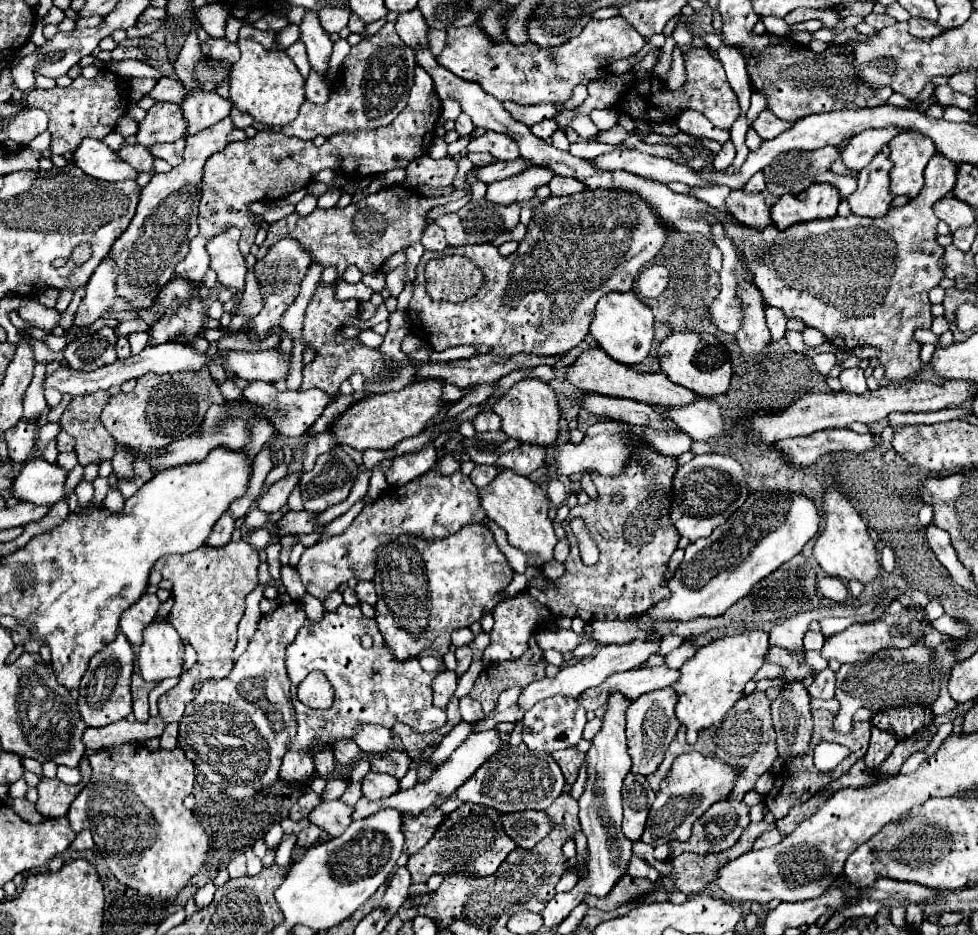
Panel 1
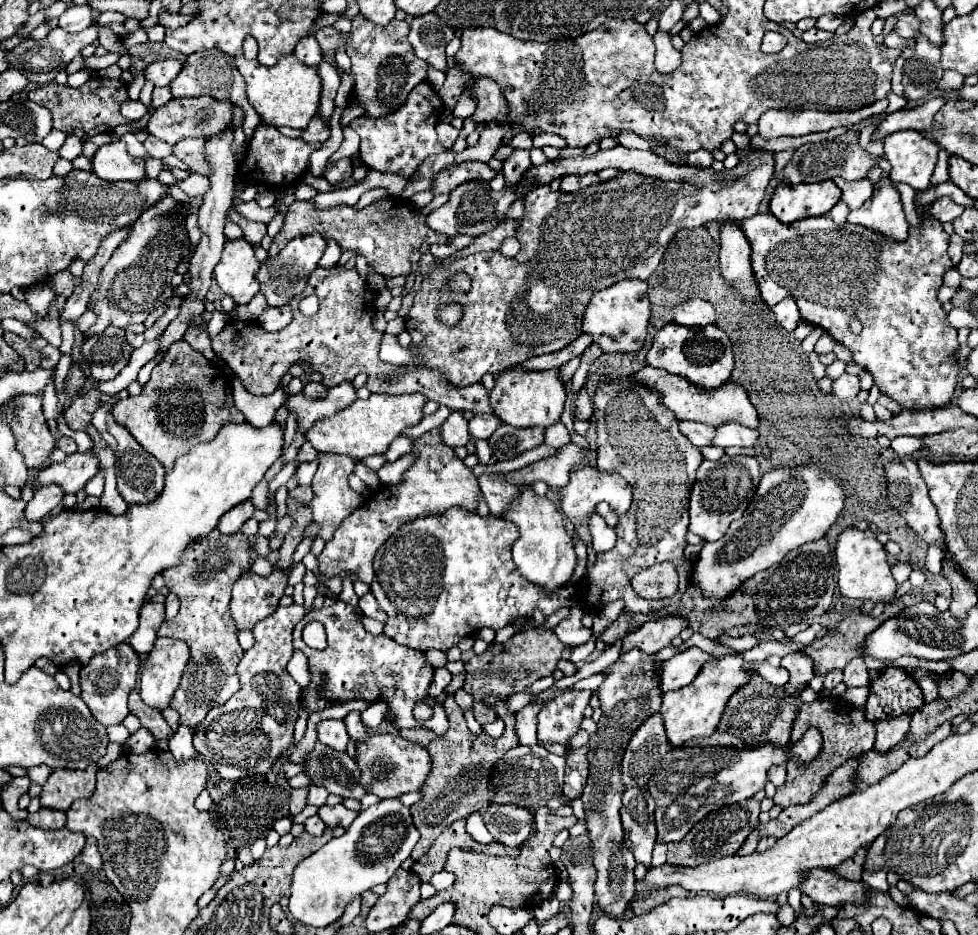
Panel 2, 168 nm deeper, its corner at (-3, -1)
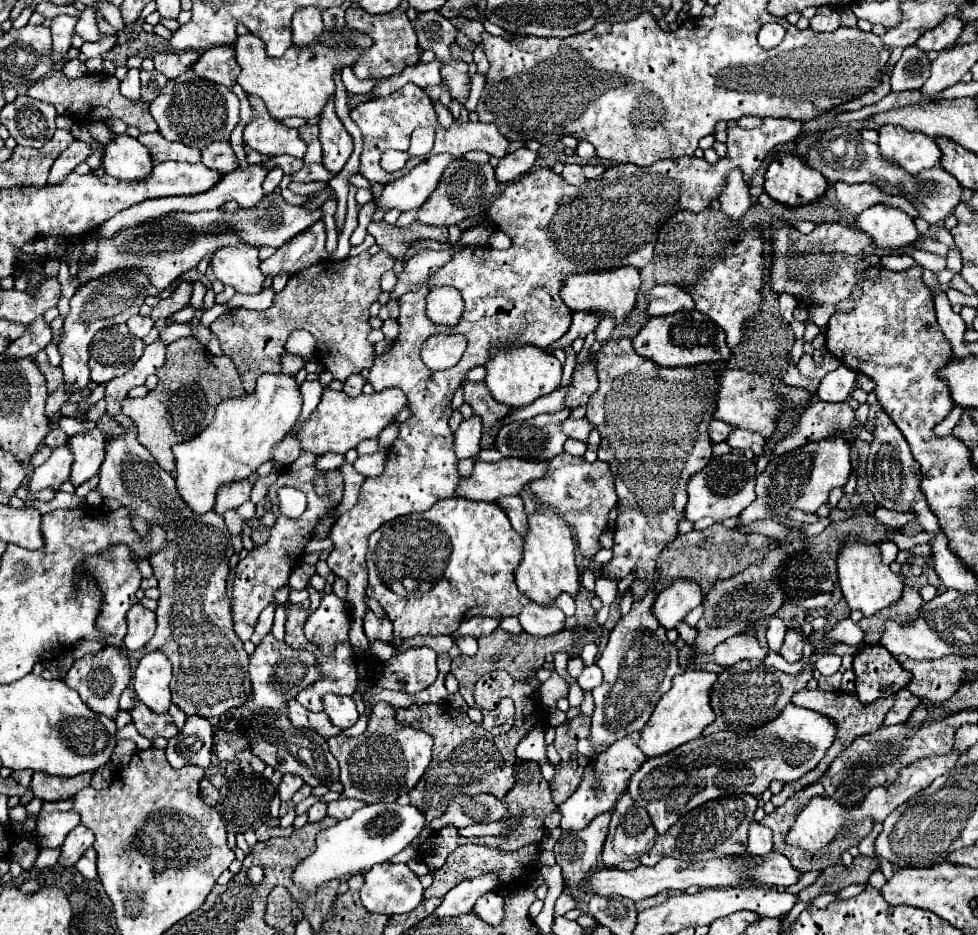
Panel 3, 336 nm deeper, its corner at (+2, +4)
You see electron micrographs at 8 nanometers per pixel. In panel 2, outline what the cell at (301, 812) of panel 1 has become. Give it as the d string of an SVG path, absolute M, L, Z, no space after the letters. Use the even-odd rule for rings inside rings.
M306 787L292 789L292 797L290 797L290 815L298 815L298 813L306 807L306 795L308 795L308 789L306 789Z

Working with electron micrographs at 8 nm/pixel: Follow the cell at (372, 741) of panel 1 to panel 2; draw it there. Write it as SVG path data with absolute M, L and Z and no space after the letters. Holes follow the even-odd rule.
M350 711L344 717L344 723L346 723L346 731L348 731L350 739L354 739L356 743L362 743L364 739L368 739L368 731L360 719L360 711Z

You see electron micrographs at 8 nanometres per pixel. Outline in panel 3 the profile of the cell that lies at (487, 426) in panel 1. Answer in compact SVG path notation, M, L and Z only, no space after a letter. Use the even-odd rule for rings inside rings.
M471 416L469 420L463 420L455 436L455 454L457 458L475 458L479 454L479 440L481 440L483 422L479 416Z

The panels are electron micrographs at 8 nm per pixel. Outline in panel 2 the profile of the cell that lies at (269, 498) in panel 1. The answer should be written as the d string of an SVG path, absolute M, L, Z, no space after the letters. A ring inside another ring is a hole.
M314 459L312 463L300 463L300 467L298 467L298 471L296 471L298 483L300 483L300 485L310 485L316 469L318 469L318 459Z

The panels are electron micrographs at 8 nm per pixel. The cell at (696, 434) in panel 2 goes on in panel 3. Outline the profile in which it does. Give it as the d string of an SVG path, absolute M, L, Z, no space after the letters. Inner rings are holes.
M711 420L707 426L707 434L709 434L711 442L723 442L731 430L733 430L733 426L725 424L721 420Z

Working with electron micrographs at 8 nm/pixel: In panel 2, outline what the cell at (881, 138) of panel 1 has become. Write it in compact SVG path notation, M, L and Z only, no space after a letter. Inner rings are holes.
M942 95L942 97L928 99L922 105L914 105L914 107L908 107L908 109L902 109L902 111L896 111L896 113L888 115L882 121L880 129L872 135L872 139L884 139L888 133L892 133L892 131L904 131L904 129L924 131L932 123L936 111L946 105L946 101L948 101L948 97Z

